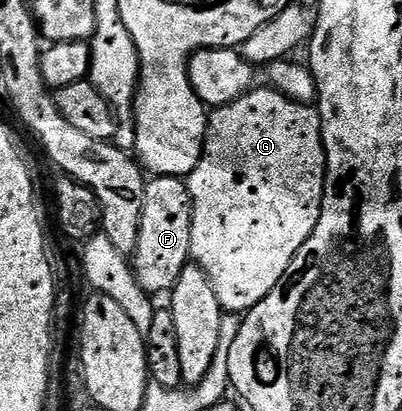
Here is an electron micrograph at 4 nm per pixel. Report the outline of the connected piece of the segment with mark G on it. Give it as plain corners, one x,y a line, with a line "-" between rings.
253,87
229,105
211,110
204,154
186,178
192,200
191,260
200,265
218,295
225,314
243,315
286,275
294,255
310,239
324,198
326,155
319,112
311,104
292,101
271,87

